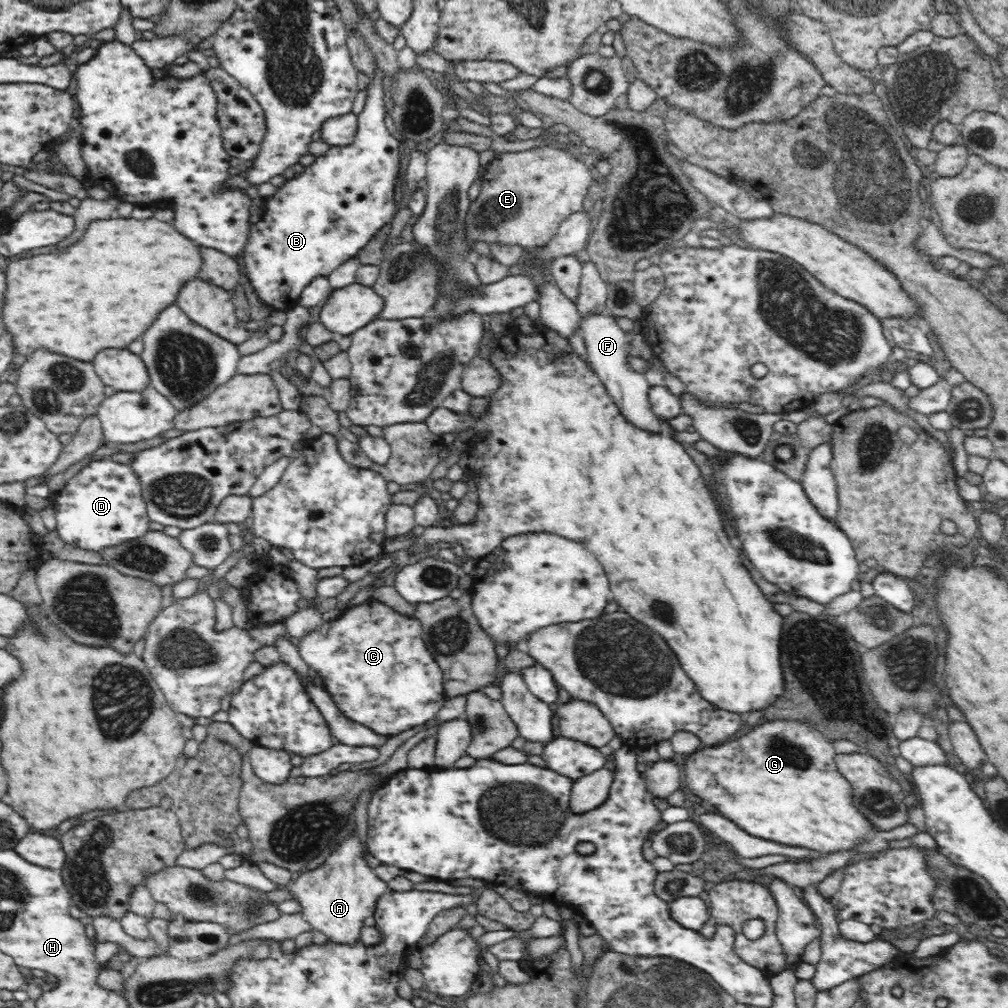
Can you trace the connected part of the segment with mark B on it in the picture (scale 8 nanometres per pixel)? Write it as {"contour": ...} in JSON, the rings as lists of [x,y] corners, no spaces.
{"contour":[[[377,66],[375,70],[375,78],[371,80],[368,85],[368,97],[364,111],[358,114],[358,131],[353,144],[348,146],[332,146],[330,150],[323,156],[319,156],[310,166],[305,167],[304,172],[296,175],[292,179],[288,179],[282,186],[277,187],[276,193],[271,198],[265,200],[266,208],[264,216],[257,223],[251,226],[249,232],[249,239],[246,243],[245,251],[243,252],[243,258],[246,265],[246,275],[250,279],[252,288],[256,293],[256,296],[260,300],[267,304],[270,310],[274,311],[287,311],[298,303],[300,295],[304,288],[306,288],[314,279],[319,276],[327,277],[333,270],[336,270],[338,266],[344,264],[352,257],[356,257],[358,251],[364,248],[372,237],[386,224],[390,225],[392,219],[398,211],[401,209],[397,206],[396,196],[396,178],[398,178],[398,172],[400,172],[400,144],[396,138],[391,136],[388,128],[385,124],[385,103],[384,103],[384,90],[383,81],[385,74]]]}

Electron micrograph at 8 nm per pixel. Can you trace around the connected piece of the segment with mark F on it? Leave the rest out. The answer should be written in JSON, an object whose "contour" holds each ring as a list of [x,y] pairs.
{"contour":[[[610,312],[588,316],[586,320],[581,318],[580,335],[586,343],[587,362],[595,370],[598,378],[606,387],[606,394],[611,402],[614,402],[619,414],[624,416],[624,420],[631,426],[638,427],[639,430],[650,431],[650,434],[660,434],[657,416],[651,409],[649,401],[649,388],[644,377],[644,373],[638,373],[628,365],[628,351],[631,339],[626,332],[620,328],[616,321],[616,316]]]}

